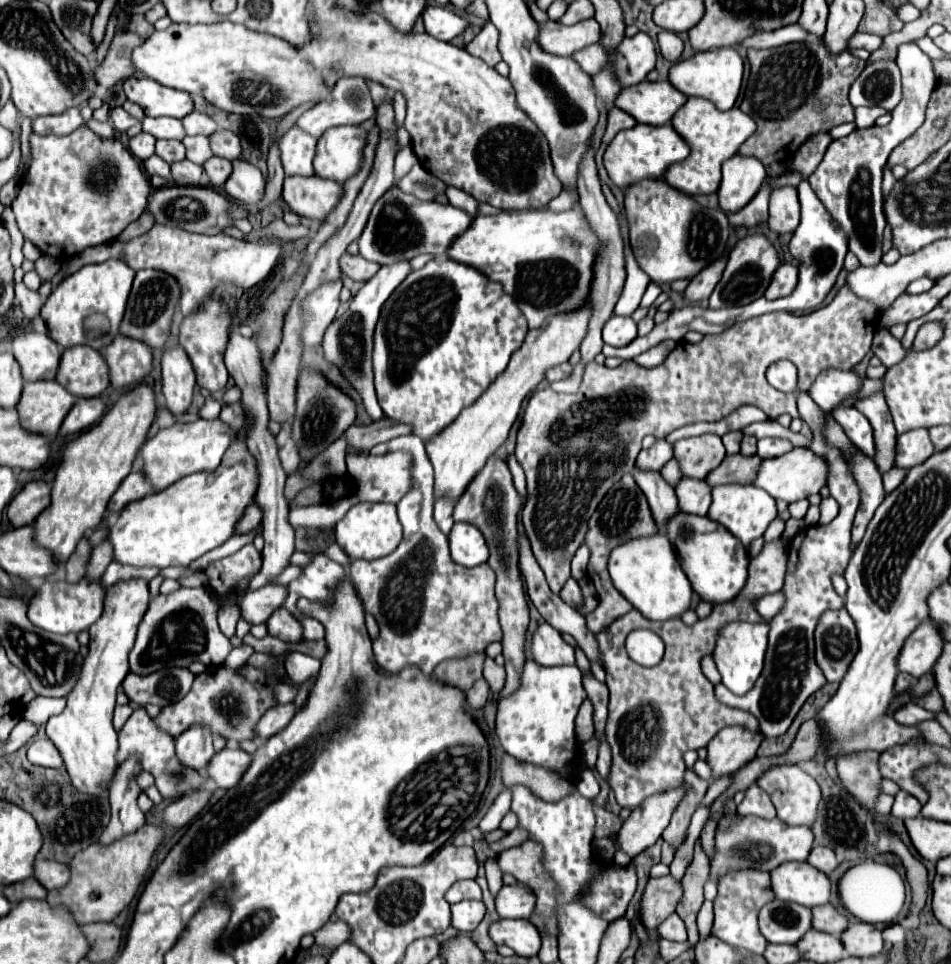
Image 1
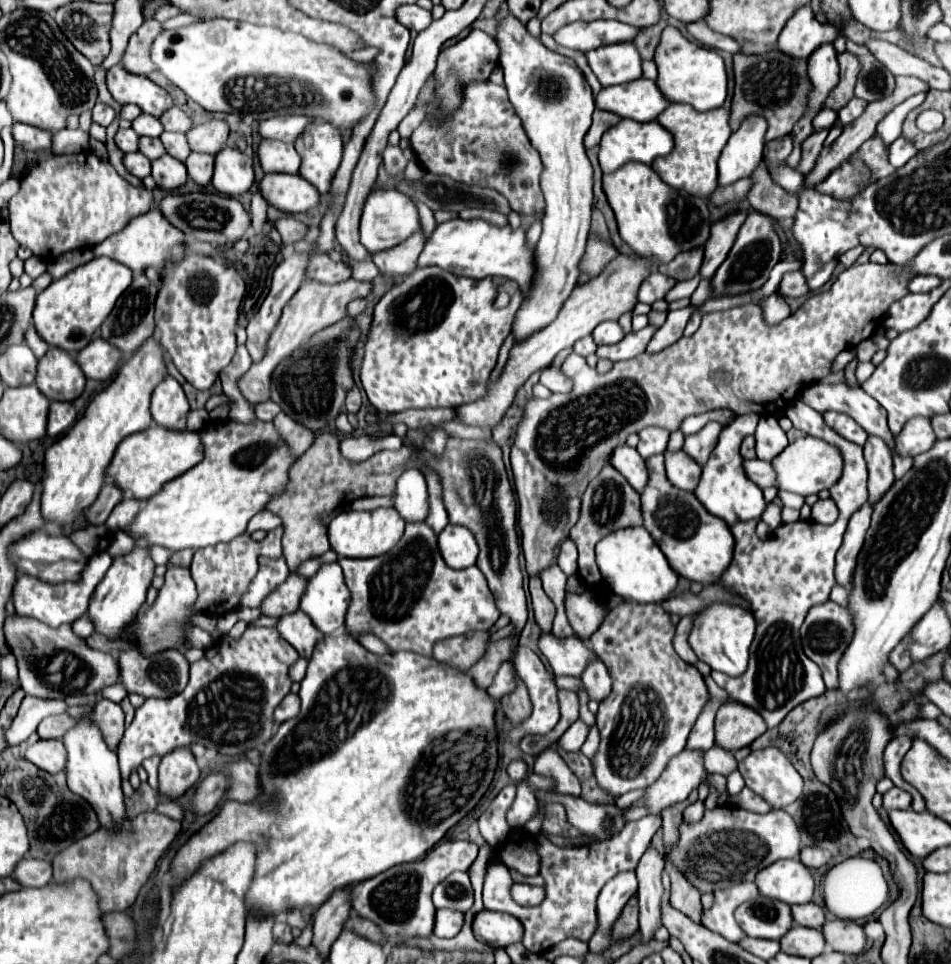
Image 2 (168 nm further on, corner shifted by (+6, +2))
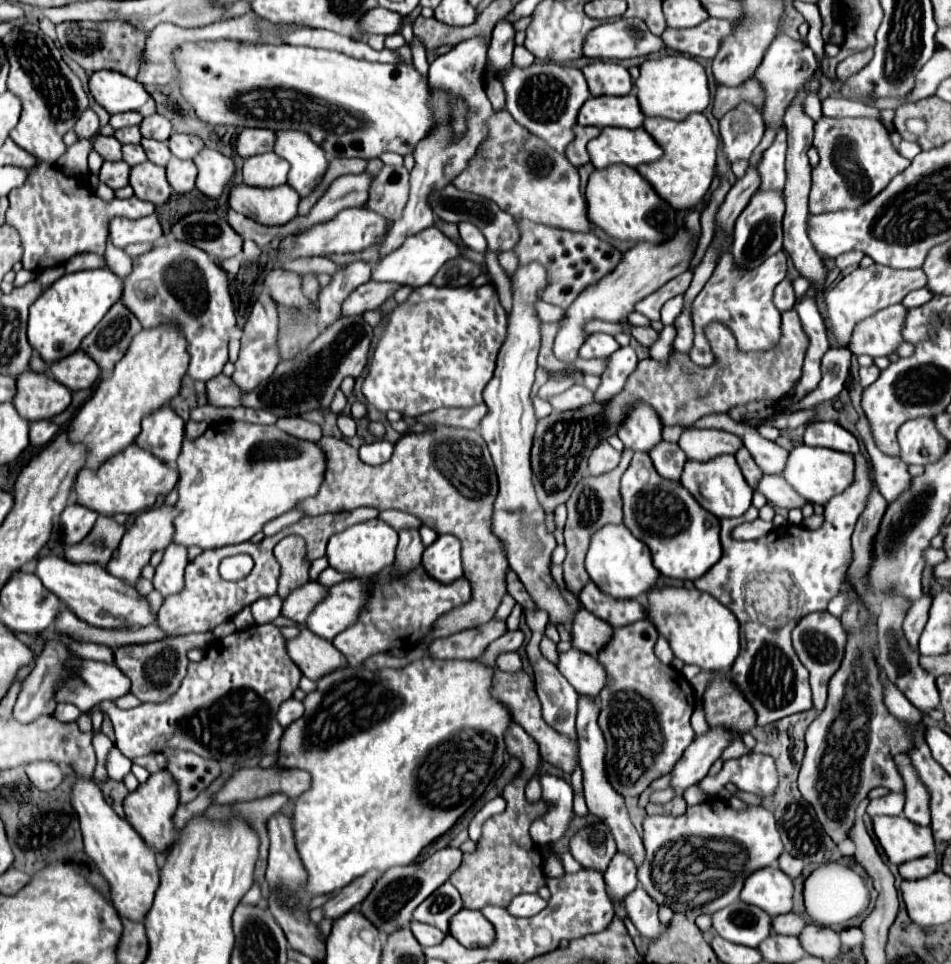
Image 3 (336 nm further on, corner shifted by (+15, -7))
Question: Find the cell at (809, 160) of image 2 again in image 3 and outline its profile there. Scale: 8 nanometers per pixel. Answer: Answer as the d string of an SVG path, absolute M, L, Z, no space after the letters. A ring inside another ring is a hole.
M821 118L815 122L813 146L819 152L819 164L813 168L813 186L809 196L811 214L861 208L875 198L887 184L909 168L909 160L891 146L889 130L875 118Z

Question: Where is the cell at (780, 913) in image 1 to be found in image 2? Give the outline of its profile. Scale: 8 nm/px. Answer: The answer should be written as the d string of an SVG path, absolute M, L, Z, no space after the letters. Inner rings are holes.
M758 897L756 901L742 903L736 909L736 919L746 935L776 941L784 937L794 925L790 905L768 897Z

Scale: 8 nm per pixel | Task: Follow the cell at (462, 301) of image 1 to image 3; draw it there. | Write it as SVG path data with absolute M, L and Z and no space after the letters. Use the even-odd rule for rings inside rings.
M419 286L405 304L389 314L363 382L363 394L377 410L399 410L413 418L437 408L481 404L505 334L507 314L493 286Z

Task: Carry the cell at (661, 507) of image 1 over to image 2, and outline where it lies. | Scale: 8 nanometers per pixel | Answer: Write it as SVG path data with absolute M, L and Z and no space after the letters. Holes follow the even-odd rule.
M628 445L614 449L610 465L616 467L638 493L642 493L642 489L648 485L646 461L640 457L640 453L636 449L632 449Z

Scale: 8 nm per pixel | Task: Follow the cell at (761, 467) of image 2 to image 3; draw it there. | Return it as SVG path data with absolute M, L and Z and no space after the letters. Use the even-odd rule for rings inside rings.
M763 476L759 482L759 492L767 496L767 500L777 508L803 508L805 498L801 498L783 476Z

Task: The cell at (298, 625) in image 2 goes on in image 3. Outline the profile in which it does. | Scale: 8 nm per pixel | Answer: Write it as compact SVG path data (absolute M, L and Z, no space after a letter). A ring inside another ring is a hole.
M301 628L299 638L287 642L287 652L291 660L301 668L301 672L317 682L317 678L333 672L335 668L345 668L347 660L333 646L331 640L317 638L311 630Z

